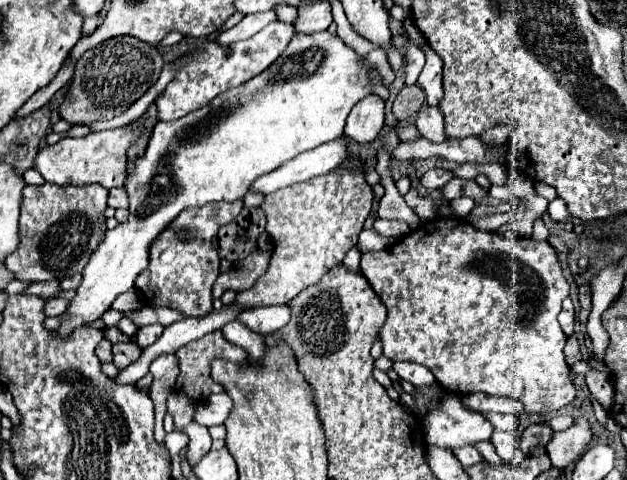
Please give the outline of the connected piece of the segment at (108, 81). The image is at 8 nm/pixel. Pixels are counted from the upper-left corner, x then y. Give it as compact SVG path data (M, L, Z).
M116 37L86 51L76 65L70 91L60 105L60 115L70 125L90 125L94 121L108 121L124 113L156 83L162 71L162 55L156 47L140 43L132 37Z

